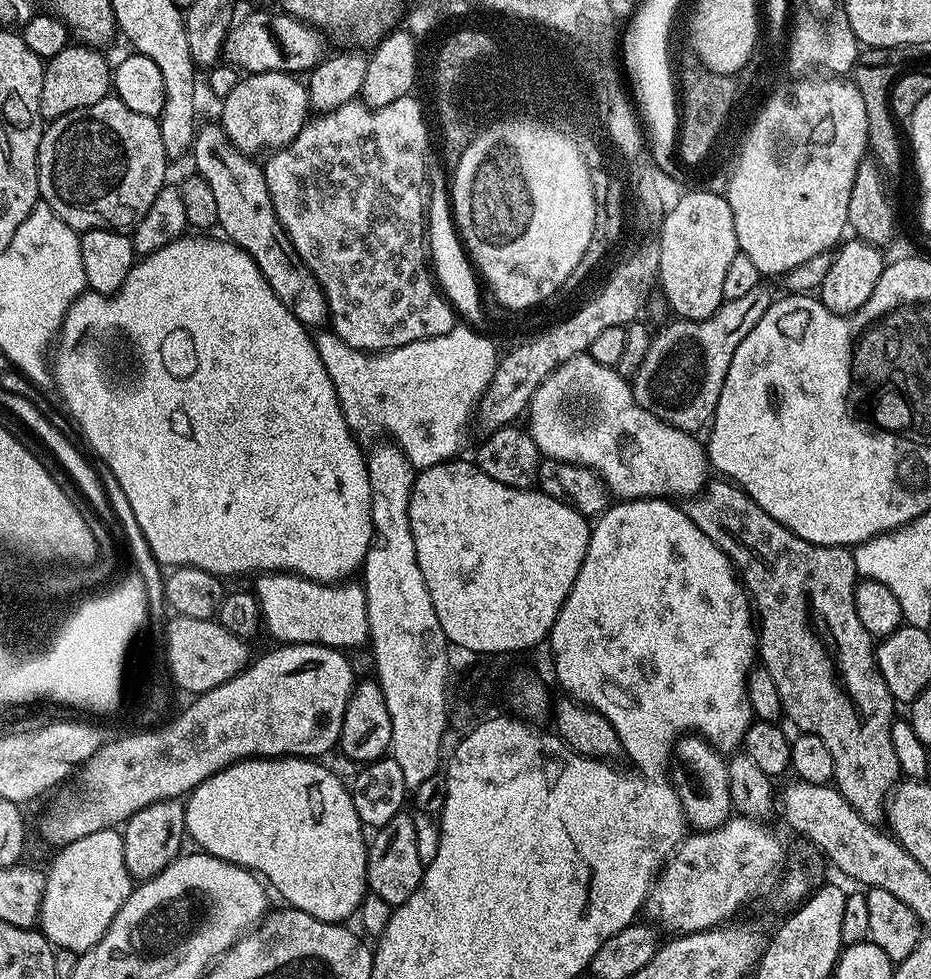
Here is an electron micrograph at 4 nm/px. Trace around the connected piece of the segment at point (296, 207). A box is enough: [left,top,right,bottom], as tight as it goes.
[262,94,458,354]

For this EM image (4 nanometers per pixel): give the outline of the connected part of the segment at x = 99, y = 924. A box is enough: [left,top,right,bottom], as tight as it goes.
[38,828,134,954]

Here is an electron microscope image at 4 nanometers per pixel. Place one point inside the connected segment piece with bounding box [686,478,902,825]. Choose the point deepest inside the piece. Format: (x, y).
(810, 640)

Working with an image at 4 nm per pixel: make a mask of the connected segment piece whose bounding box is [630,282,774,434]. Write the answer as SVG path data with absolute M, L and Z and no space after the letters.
M761 282L750 290L743 298L725 300L720 309L705 320L673 319L673 324L657 331L650 342L650 350L646 350L646 358L642 358L642 366L638 366L636 375L631 377L632 393L638 403L650 414L654 414L663 424L681 428L684 432L693 434L709 427L713 414L716 413L716 403L722 394L722 382L726 382L726 370L730 370L730 358L734 358L734 350L742 346L742 338L754 330L758 318L766 314L772 305L774 293L768 282Z

